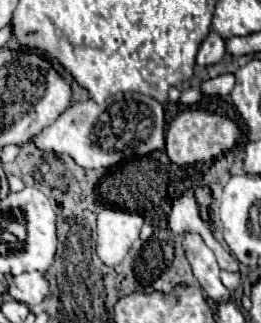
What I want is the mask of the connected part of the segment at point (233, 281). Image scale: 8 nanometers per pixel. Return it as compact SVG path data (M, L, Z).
M221 270L221 282L231 290L235 292L237 286L239 286L239 272L227 272L227 270Z

